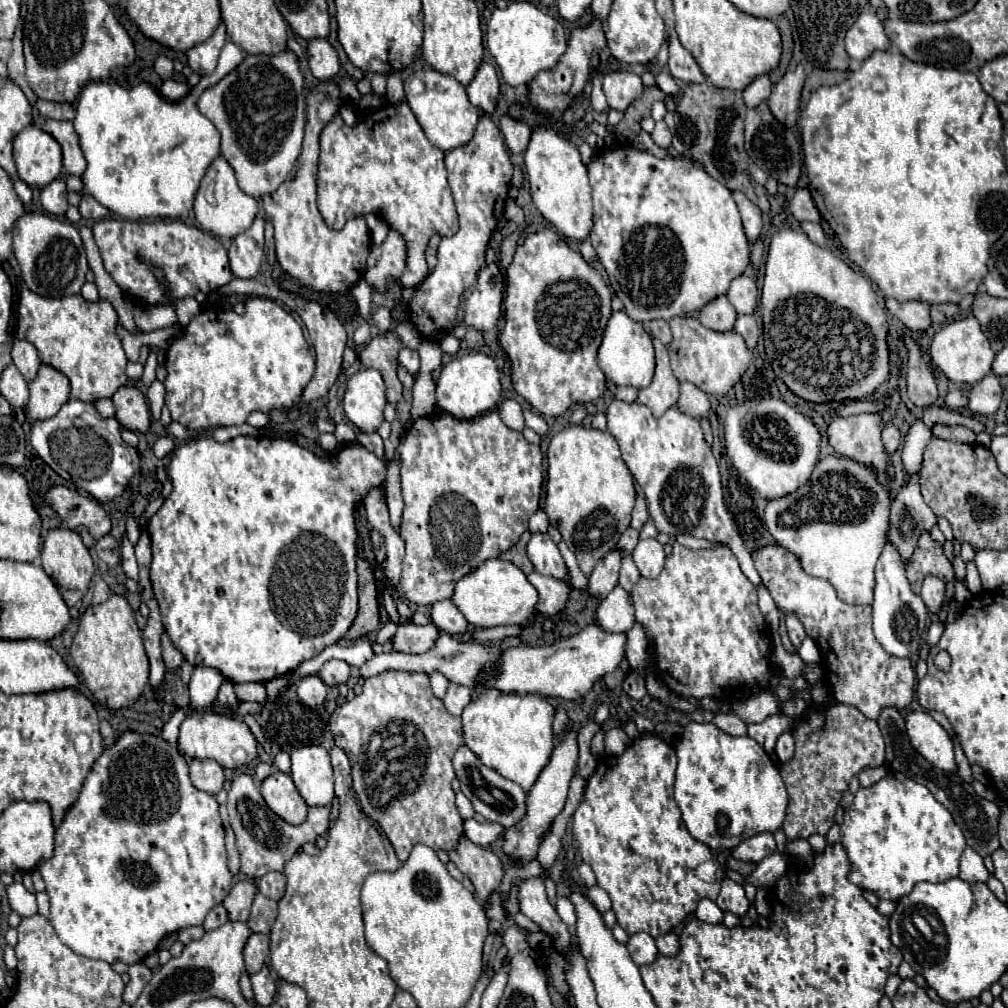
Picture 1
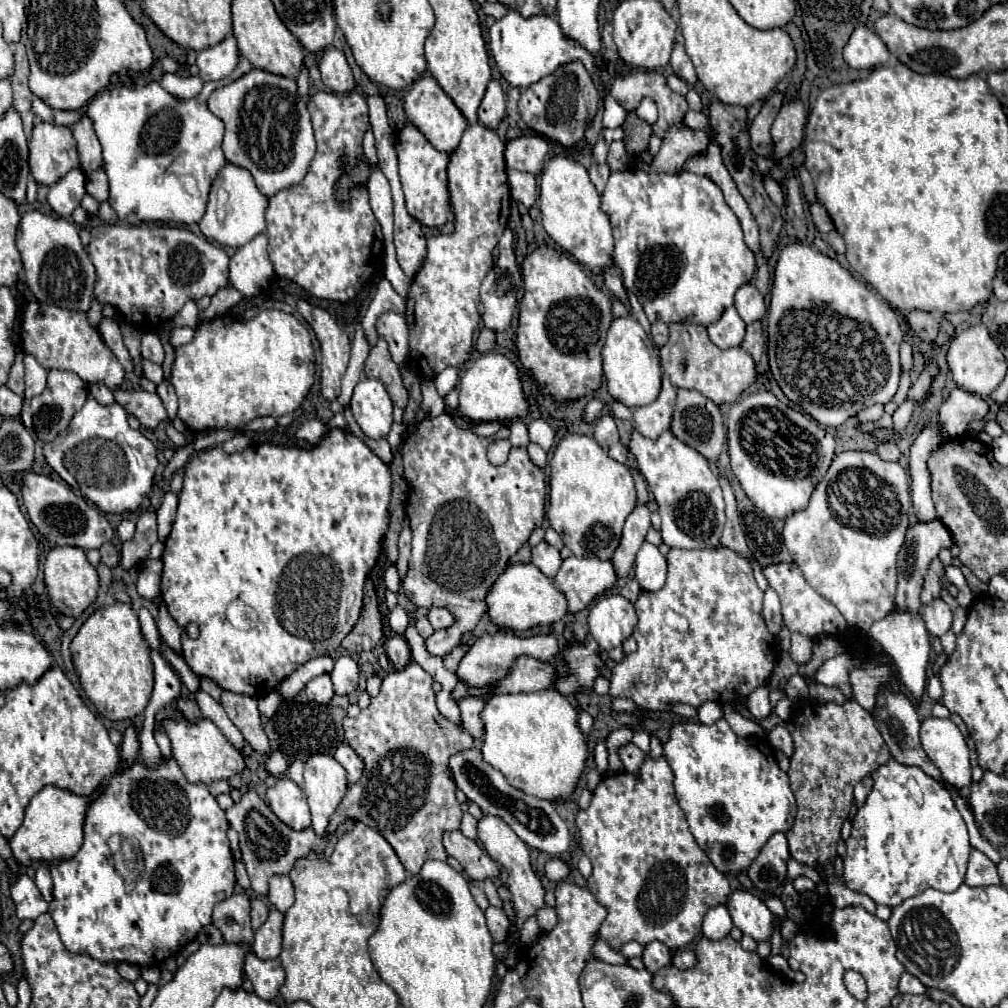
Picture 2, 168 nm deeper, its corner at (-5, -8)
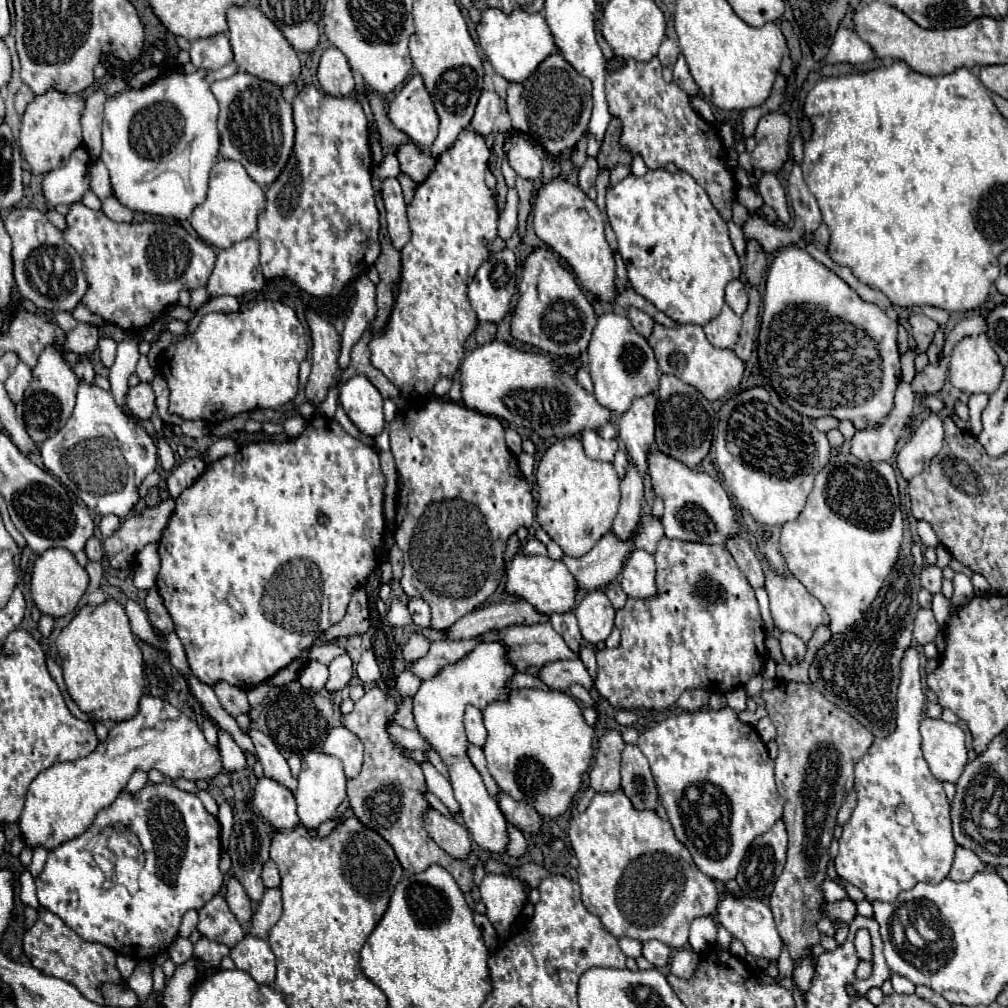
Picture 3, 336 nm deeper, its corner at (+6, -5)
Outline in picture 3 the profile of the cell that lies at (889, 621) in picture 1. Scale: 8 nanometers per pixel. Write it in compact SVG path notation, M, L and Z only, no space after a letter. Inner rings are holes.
M910 646L904 652L902 668L900 668L900 686L898 686L898 706L896 706L896 732L888 738L876 738L862 760L856 764L856 792L858 804L844 824L844 832L840 836L840 852L836 856L836 872L840 878L858 886L868 902L882 900L892 902L902 890L910 890L916 882L932 882L938 884L948 878L948 872L954 862L956 840L952 836L950 824L950 804L944 794L942 782L936 780L922 756L920 750L920 732L918 724L924 712L924 692L920 678L920 662L918 652Z

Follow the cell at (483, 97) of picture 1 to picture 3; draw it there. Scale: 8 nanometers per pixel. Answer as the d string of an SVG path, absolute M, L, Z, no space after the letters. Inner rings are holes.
M484 90L480 94L480 100L478 100L478 106L476 106L476 112L474 112L474 118L470 124L478 134L486 136L492 132L492 126L494 126L494 120L498 114L500 114L498 94L492 90Z

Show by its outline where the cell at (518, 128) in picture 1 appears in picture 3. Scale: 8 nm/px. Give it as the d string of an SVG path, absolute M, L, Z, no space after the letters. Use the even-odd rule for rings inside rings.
M516 134L506 152L508 152L508 164L516 170L516 174L528 180L536 180L540 176L542 160L536 154L536 148L524 136Z

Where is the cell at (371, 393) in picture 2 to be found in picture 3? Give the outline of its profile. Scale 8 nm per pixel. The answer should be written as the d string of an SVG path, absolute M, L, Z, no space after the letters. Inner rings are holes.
M354 376L340 386L340 404L362 434L376 436L382 432L382 396L366 376Z

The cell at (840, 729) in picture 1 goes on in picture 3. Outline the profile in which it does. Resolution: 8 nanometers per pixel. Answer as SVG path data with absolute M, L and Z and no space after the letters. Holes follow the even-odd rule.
M784 682L770 692L762 692L762 698L768 718L778 730L778 758L774 760L776 786L786 802L782 820L788 832L788 860L774 884L770 908L780 938L794 958L794 982L800 992L806 992L814 974L814 958L804 958L804 954L810 946L820 942L820 932L816 928L816 922L822 918L818 912L822 900L820 884L826 878L836 814L854 786L854 764L866 754L874 734L808 684Z

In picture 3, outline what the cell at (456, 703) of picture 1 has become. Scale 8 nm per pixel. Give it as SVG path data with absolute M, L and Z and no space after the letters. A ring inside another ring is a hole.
M474 706L466 708L464 712L464 728L466 728L466 736L468 736L468 742L474 744L474 746L482 746L484 740L486 740L486 728L484 728L484 722L482 722L482 712Z

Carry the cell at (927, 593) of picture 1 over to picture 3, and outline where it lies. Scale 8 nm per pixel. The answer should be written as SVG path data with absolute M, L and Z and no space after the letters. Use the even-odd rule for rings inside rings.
M920 608L916 618L914 618L914 640L918 644L928 644L928 642L932 642L936 638L938 632L940 632L940 626L934 620L932 610Z

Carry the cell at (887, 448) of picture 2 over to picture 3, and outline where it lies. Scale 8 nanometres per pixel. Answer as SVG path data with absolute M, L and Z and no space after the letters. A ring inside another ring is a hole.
M906 376L900 378L900 384L894 394L894 408L878 430L860 430L854 434L850 452L856 458L864 462L890 460L890 456L894 454L896 440L901 437L902 430L904 430L904 422L912 414L914 392L910 388L910 380L912 378L906 378Z

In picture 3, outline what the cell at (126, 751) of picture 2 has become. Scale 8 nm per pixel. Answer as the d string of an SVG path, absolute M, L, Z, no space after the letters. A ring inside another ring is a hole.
M146 694L140 700L138 714L116 722L106 742L100 742L92 754L76 762L54 764L34 778L26 794L24 812L18 820L22 840L32 850L54 850L58 844L80 836L92 824L94 816L116 800L136 768L146 772L158 768L170 780L210 780L222 772L222 758L218 748L206 742L194 720L166 700Z

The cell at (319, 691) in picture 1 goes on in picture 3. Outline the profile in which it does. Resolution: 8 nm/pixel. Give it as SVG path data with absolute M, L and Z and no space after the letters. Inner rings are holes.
M308 662L308 666L302 670L298 682L302 684L302 688L312 690L312 692L320 692L324 688L328 680L328 668L320 662Z

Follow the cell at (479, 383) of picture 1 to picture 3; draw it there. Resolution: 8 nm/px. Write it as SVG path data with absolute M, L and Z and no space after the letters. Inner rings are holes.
M488 342L472 350L460 366L462 384L462 404L470 410L478 410L488 416L506 420L512 426L522 426L524 420L516 410L506 406L506 398L518 390L544 390L548 394L548 438L564 438L576 432L596 430L598 426L610 422L612 412L598 404L598 400L588 394L574 378L558 372L548 354L522 352L504 342Z

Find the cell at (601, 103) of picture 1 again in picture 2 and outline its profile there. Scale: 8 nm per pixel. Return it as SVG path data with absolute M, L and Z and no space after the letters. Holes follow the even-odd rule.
M509 9L509 13L503 19L497 19L489 29L489 47L501 75L513 87L525 89L531 83L537 83L539 79L543 79L545 75L551 75L559 65L579 59L591 75L597 89L603 91L603 85L599 83L599 77L597 77L595 59L583 47L577 47L573 39L565 37L559 23L553 17L533 15L525 19L517 11Z

